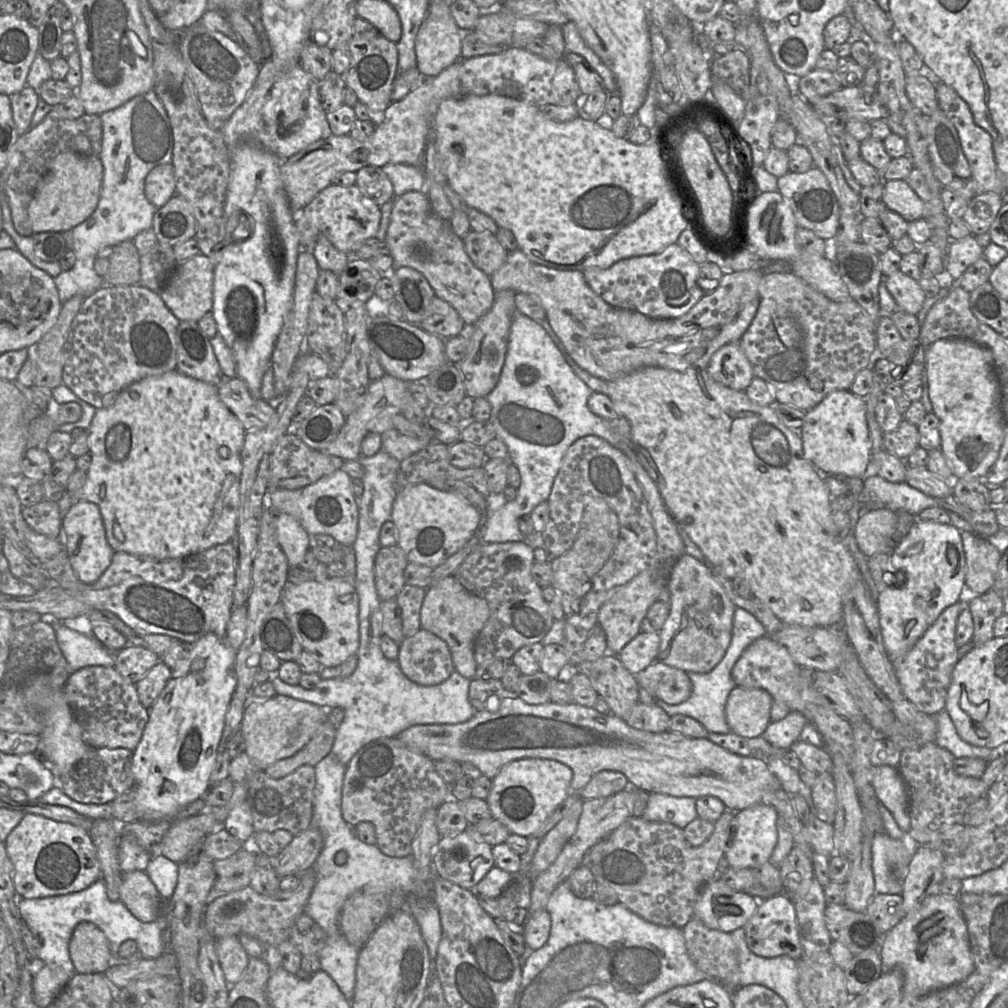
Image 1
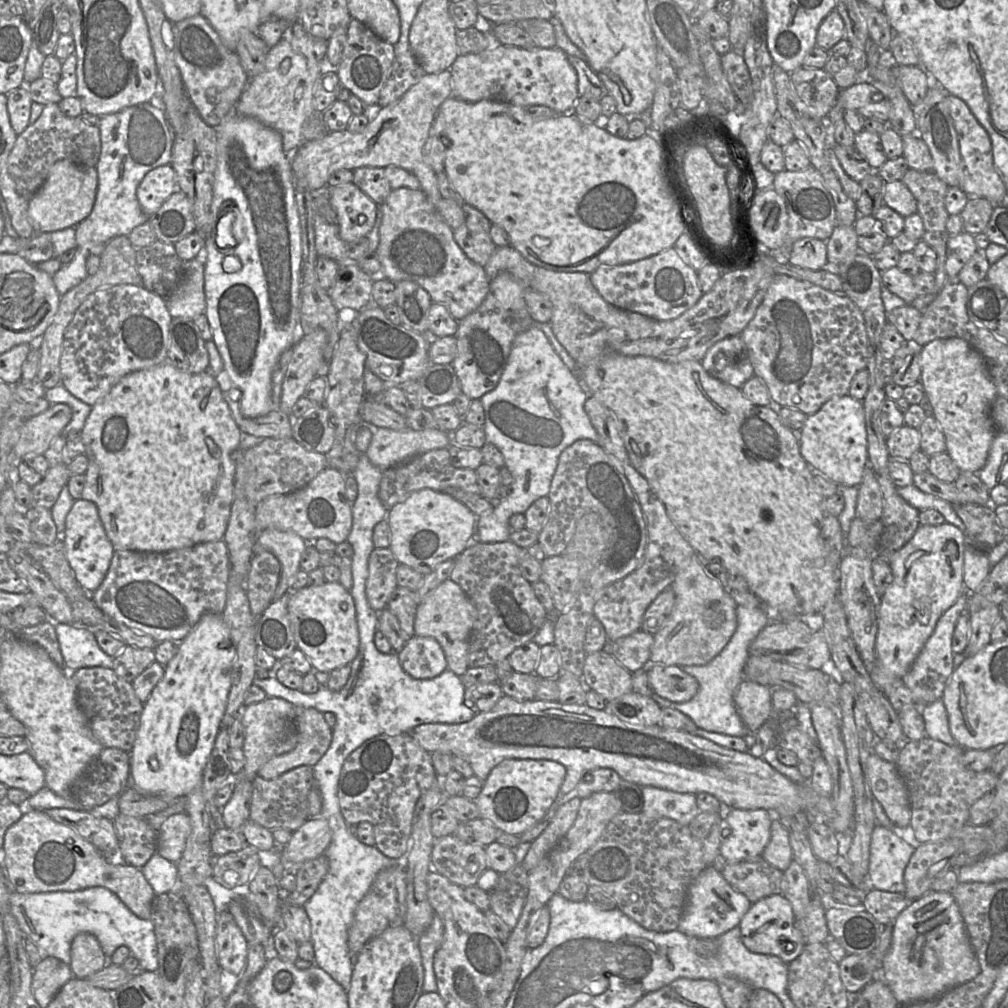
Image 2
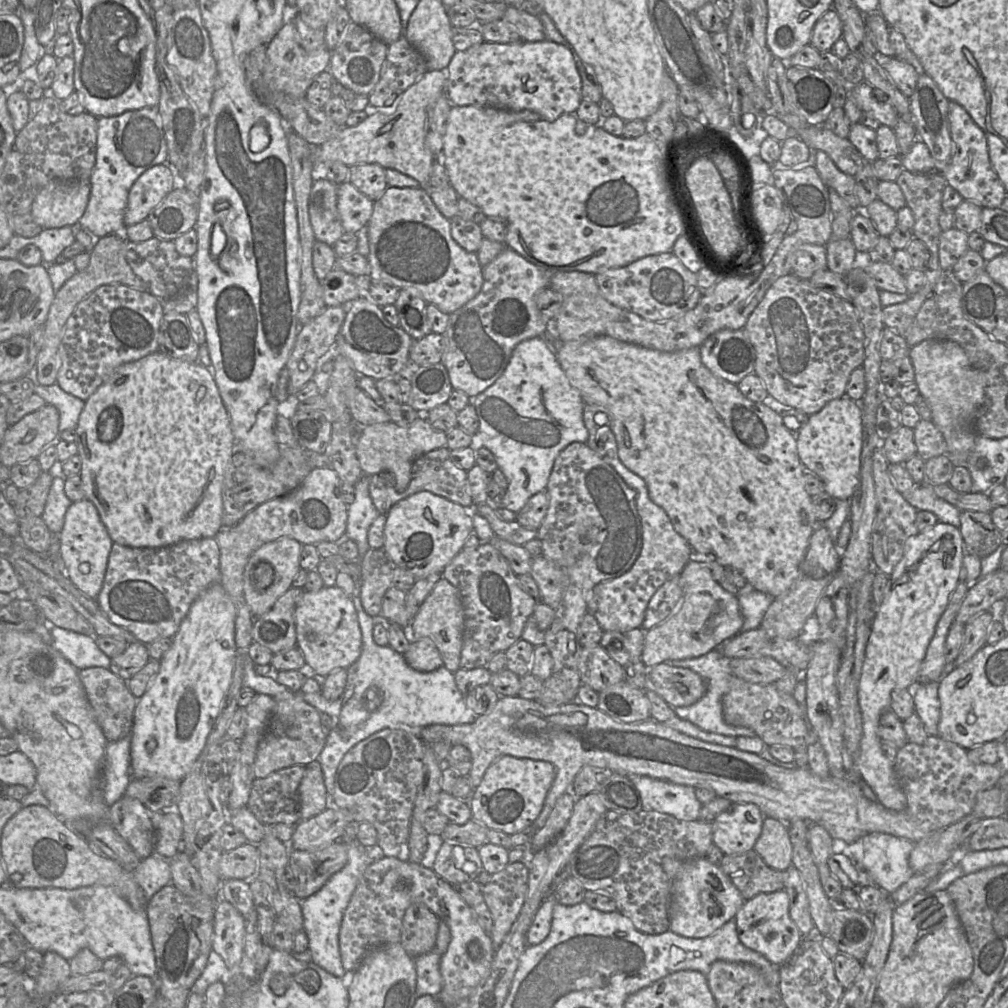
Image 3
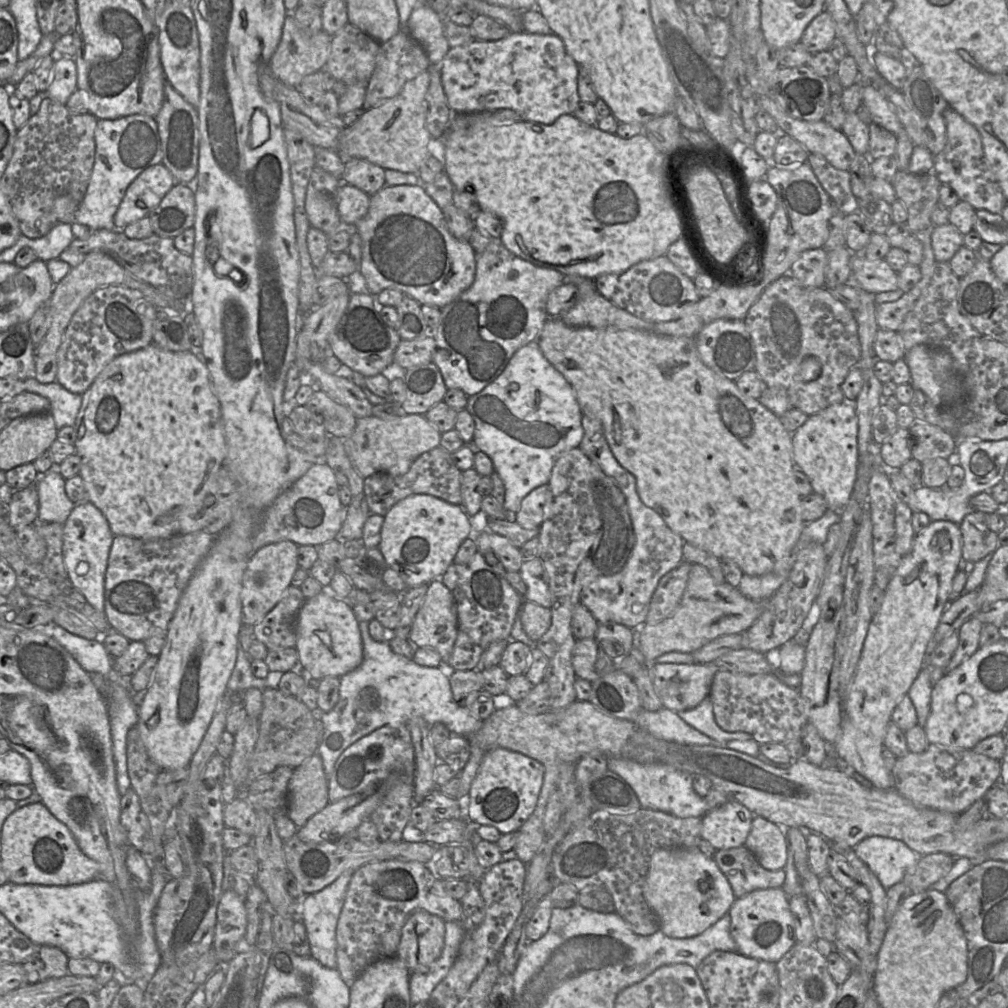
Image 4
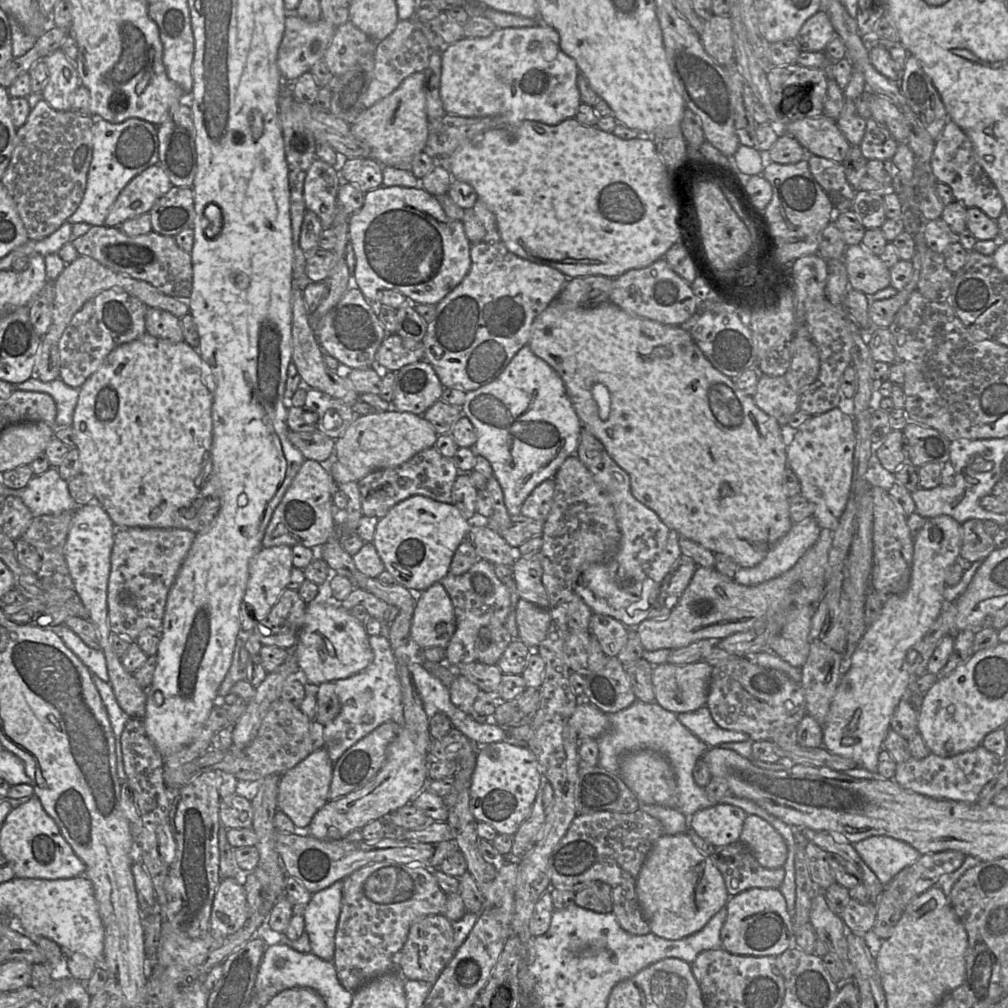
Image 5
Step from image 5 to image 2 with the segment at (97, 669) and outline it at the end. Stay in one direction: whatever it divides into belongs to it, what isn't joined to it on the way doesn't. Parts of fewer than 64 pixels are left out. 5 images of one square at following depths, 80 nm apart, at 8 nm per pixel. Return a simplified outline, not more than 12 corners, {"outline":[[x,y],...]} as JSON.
{"outline":[[55,623],[70,674],[84,667],[112,668],[93,629]]}

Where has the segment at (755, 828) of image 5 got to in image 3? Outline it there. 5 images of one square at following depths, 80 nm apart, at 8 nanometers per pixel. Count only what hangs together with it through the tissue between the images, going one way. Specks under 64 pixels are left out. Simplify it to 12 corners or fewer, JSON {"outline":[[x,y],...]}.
{"outline":[[765,817],[753,850],[786,871],[793,850],[786,823]]}

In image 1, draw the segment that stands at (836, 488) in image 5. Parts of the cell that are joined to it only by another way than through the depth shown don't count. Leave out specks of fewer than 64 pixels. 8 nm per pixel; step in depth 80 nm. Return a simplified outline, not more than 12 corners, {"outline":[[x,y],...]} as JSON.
{"outline":[[835,390],[805,413],[803,452],[828,474],[863,479],[865,399]]}

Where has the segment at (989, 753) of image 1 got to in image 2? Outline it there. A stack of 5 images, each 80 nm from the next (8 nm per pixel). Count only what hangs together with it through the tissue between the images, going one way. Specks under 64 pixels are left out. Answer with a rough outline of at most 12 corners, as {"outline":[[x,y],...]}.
{"outline":[[942,699],[920,706],[925,737],[959,746]]}

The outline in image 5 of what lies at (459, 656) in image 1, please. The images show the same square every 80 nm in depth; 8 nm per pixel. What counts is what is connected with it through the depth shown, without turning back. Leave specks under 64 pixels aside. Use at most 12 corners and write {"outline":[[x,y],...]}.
{"outline":[[440,582],[418,593],[410,637],[446,648],[454,607]]}

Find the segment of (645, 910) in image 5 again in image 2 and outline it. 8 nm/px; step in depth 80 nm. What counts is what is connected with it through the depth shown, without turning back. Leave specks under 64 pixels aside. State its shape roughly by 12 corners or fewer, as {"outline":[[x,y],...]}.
{"outline":[[709,866],[689,885],[677,930],[717,938],[751,905]]}

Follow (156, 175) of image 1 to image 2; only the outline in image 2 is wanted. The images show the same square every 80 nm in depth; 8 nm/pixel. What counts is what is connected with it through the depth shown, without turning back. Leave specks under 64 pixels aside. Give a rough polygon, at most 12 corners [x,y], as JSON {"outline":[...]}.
{"outline":[[171,164],[150,170],[136,196],[150,216],[177,189]]}

